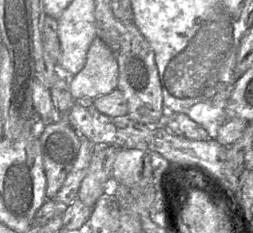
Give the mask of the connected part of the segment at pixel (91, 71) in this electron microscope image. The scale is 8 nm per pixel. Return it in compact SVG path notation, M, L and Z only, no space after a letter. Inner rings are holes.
M96 37L87 53L85 66L69 78L74 100L83 96L97 98L113 91L118 86L118 63L108 44Z

